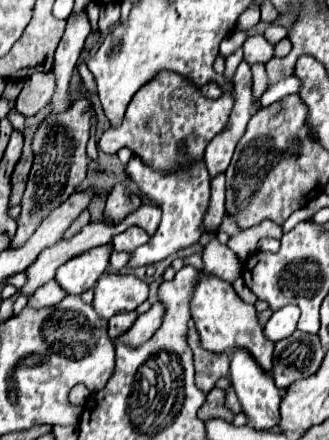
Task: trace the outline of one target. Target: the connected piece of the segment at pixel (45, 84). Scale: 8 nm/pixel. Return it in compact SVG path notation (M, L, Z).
M36 72L30 78L26 78L24 88L16 100L16 110L24 116L34 116L40 108L44 108L50 102L52 94L54 94L54 74Z

